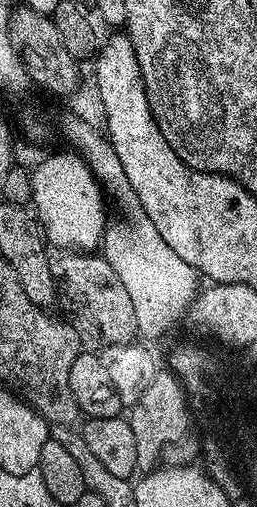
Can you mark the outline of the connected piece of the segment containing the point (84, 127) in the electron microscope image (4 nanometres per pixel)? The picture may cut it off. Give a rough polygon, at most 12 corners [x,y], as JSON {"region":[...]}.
{"region":[[82,114],[67,132],[111,187],[101,254],[132,298],[137,333],[157,339],[198,294],[199,278],[163,246],[137,193]]}

